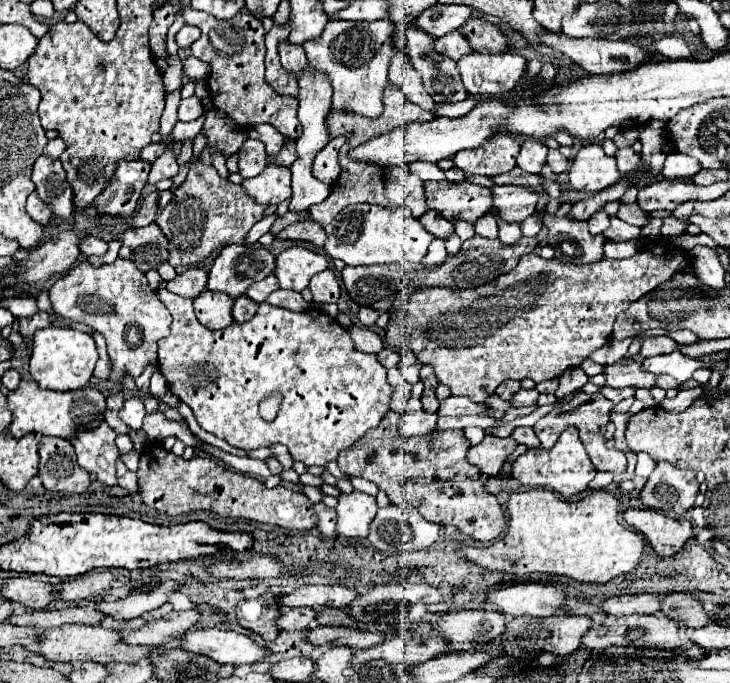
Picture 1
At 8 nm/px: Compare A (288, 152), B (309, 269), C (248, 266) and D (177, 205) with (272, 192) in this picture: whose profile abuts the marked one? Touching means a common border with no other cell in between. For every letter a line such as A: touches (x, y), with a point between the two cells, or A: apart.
A: touches (277, 165)
B: apart
C: apart
D: touches (252, 197)

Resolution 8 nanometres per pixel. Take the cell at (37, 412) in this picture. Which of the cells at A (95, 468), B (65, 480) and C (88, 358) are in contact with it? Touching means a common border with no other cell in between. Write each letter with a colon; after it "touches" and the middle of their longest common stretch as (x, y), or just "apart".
A: touches (86, 430)
B: touches (55, 436)
C: touches (57, 390)

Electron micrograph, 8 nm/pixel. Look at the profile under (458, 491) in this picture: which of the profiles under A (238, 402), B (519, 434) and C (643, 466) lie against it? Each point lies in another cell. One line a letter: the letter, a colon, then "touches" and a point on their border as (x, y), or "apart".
A: touches (362, 435)
B: apart
C: apart

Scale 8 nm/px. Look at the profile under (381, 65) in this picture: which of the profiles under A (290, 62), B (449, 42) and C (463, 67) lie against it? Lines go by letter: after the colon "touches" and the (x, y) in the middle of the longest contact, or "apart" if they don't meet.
A: touches (305, 55)
B: apart
C: apart

